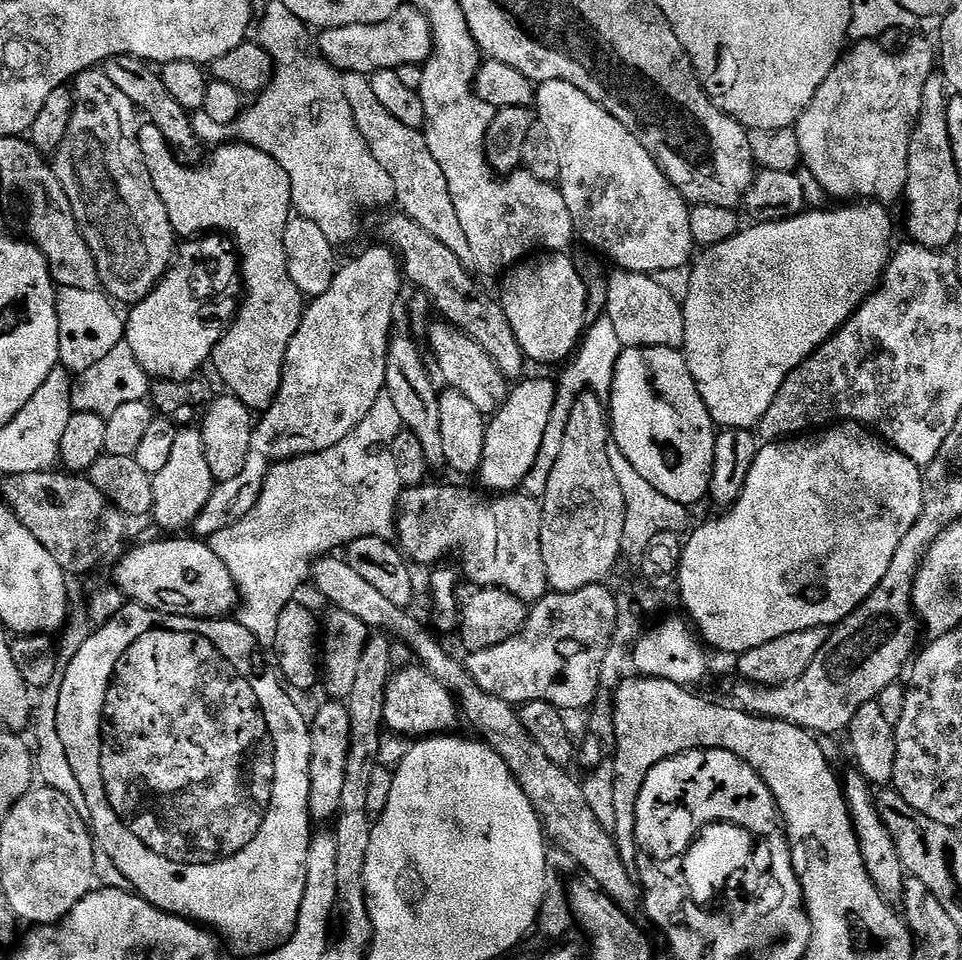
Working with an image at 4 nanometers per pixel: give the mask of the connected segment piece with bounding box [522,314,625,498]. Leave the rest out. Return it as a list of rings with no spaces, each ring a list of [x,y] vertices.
[[[600,314],[600,317],[596,321],[594,320],[587,325],[574,355],[567,361],[568,369],[558,376],[554,414],[550,414],[550,422],[546,425],[546,435],[542,437],[542,450],[538,450],[538,458],[534,460],[534,466],[530,468],[530,474],[526,474],[522,485],[523,491],[529,496],[543,498],[546,494],[546,482],[550,482],[550,470],[554,470],[554,462],[558,462],[558,454],[562,451],[566,422],[570,422],[570,410],[574,406],[577,396],[586,390],[597,394],[611,393],[612,382],[616,379],[616,363],[625,347],[622,342],[618,342],[614,322],[610,322],[610,318],[606,314]]]

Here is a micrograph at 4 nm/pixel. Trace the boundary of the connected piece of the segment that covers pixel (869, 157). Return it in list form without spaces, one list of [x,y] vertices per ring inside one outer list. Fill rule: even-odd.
[[[920,38],[913,39],[912,45],[897,56],[882,50],[882,46],[874,40],[861,40],[853,43],[845,51],[840,61],[834,66],[834,70],[830,70],[826,82],[822,82],[822,86],[818,86],[810,106],[806,106],[806,110],[800,115],[800,119],[794,125],[798,134],[798,146],[802,146],[803,167],[808,168],[814,174],[814,178],[818,178],[818,182],[822,182],[824,191],[829,197],[837,196],[840,199],[837,201],[840,202],[879,202],[885,206],[892,206],[896,199],[901,199],[904,196],[904,191],[908,185],[908,155],[910,154],[912,128],[916,124],[916,119],[922,106],[922,90],[926,86],[926,78],[933,76],[937,64],[937,49],[933,45],[931,48],[926,41],[920,40]]]

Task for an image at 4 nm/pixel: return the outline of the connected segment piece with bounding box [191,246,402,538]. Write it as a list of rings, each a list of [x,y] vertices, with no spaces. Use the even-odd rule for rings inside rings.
[[[379,247],[368,248],[361,256],[354,257],[345,268],[343,265],[337,271],[330,290],[305,307],[302,322],[294,338],[290,338],[290,346],[286,350],[282,386],[271,406],[255,421],[246,470],[242,470],[238,478],[219,481],[213,488],[210,502],[191,526],[191,531],[197,537],[210,538],[218,534],[218,530],[234,526],[238,518],[246,518],[246,514],[254,510],[262,494],[262,486],[271,465],[281,460],[290,460],[294,456],[314,454],[330,450],[330,446],[338,446],[338,442],[342,442],[342,438],[346,438],[346,434],[350,434],[350,430],[354,430],[354,426],[358,426],[358,422],[362,422],[362,418],[370,414],[370,406],[374,406],[374,402],[378,402],[378,398],[385,391],[386,359],[378,359],[377,364],[372,359],[376,356],[380,339],[382,344],[394,332],[392,315],[395,314],[396,303],[400,300],[402,261],[393,249]]]

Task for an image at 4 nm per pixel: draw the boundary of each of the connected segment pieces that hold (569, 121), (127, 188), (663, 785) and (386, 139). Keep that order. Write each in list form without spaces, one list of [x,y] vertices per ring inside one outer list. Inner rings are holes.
[[[551,80],[536,88],[534,112],[539,127],[545,128],[550,138],[554,138],[554,146],[558,146],[558,159],[562,161],[558,187],[566,198],[576,236],[602,255],[609,256],[616,263],[615,267],[625,272],[655,274],[688,268],[694,256],[689,201],[668,181],[668,175],[656,165],[656,159],[638,142],[635,134],[578,90],[578,86],[561,80]]]
[[[89,70],[76,77],[74,99],[76,108],[70,118],[70,130],[66,130],[62,146],[54,153],[54,167],[70,198],[76,221],[82,226],[93,224],[96,227],[96,232],[85,231],[84,237],[96,259],[103,291],[108,291],[113,301],[121,300],[125,306],[131,306],[145,300],[167,274],[178,251],[178,237],[142,158],[136,120],[138,110],[130,98],[106,78],[103,70]]]
[[[702,748],[694,752],[683,752],[680,756],[671,756],[669,760],[658,762],[646,774],[646,782],[642,782],[642,790],[636,803],[636,843],[641,849],[649,852],[649,857],[677,856],[683,857],[693,840],[708,824],[736,824],[753,826],[752,824],[768,824],[777,819],[778,809],[772,791],[764,784],[745,760],[738,759],[721,748]],[[712,792],[724,792],[720,800]]]
[[[343,73],[342,88],[346,90],[346,100],[350,102],[350,110],[362,138],[394,182],[395,203],[400,204],[399,211],[418,222],[418,226],[430,230],[434,238],[450,246],[459,260],[471,261],[470,242],[466,239],[466,230],[462,230],[462,222],[458,222],[458,210],[454,210],[454,198],[450,198],[446,174],[442,174],[442,166],[434,162],[434,154],[430,154],[430,146],[424,140],[423,131],[402,126],[402,122],[398,122],[398,118],[394,118],[394,114],[390,114],[382,102],[378,102],[372,81],[365,73]]]

